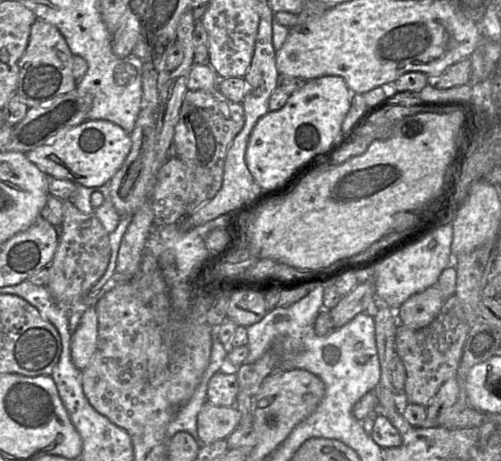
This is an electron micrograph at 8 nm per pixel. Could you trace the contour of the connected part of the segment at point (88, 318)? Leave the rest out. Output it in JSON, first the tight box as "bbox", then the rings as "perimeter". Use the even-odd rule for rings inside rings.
{"bbox":[71,307,98,370],"perimeter":[[[95,307],[82,315],[78,327],[71,336],[71,357],[74,365],[83,370],[90,362],[97,345],[98,316]]]}

